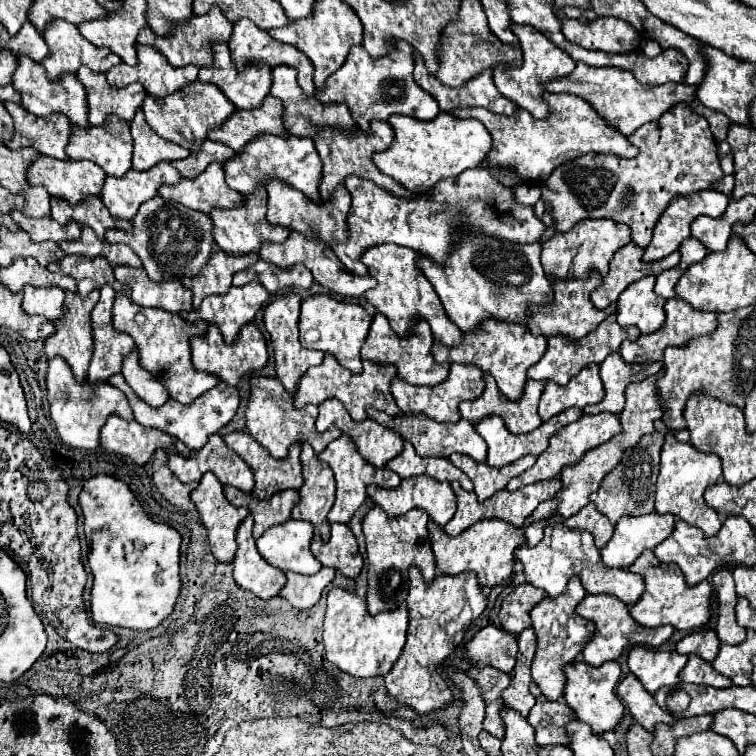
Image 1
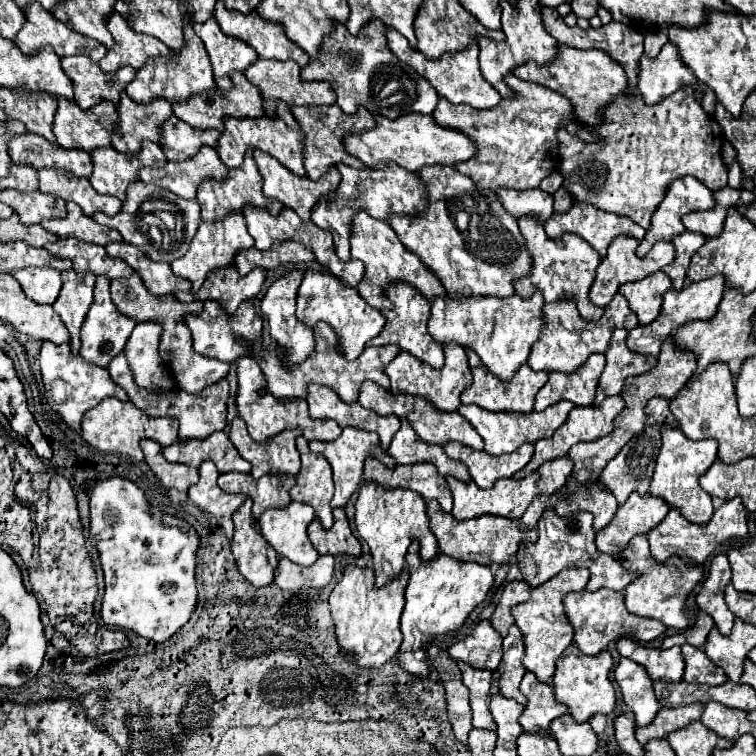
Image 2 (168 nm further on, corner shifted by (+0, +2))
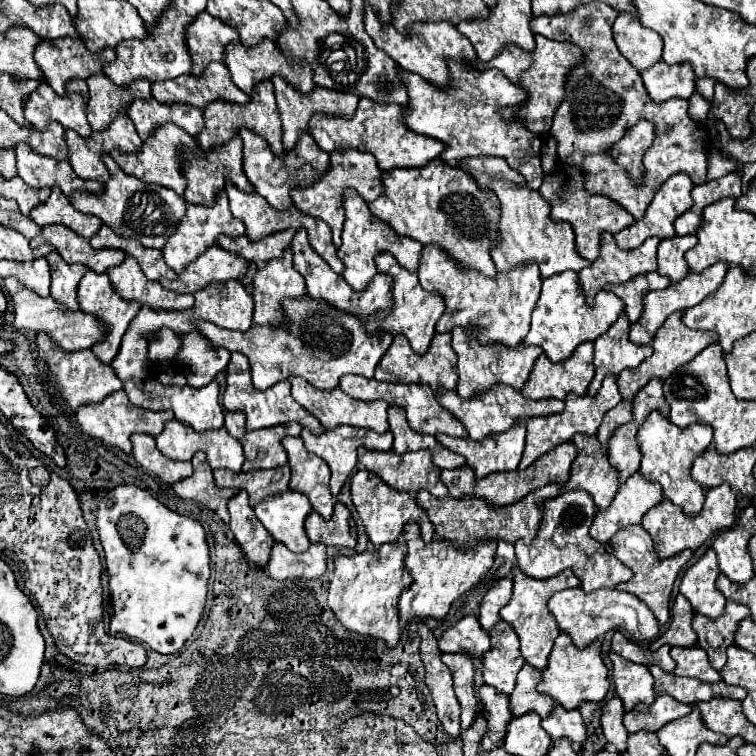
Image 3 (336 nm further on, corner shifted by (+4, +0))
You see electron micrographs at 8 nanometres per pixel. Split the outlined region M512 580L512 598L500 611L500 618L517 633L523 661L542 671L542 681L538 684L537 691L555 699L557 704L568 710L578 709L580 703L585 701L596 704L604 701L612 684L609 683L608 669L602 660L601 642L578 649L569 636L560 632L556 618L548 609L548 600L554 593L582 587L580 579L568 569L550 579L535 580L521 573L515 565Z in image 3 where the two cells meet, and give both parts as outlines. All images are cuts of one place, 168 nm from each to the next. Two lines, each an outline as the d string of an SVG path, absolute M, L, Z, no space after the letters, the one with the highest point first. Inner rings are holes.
M518 566L513 567L512 598L500 611L500 618L514 629L519 638L520 651L523 661L542 671L548 666L548 658L552 652L555 639L560 636L556 618L548 609L548 600L554 593L568 588L582 587L580 579L571 569L561 571L550 579L535 580L521 573Z
M560 632L560 636L555 639L552 646L548 666L542 670L542 681L538 684L537 691L555 699L557 704L568 710L578 709L580 703L585 701L601 703L608 694L608 690L612 688L608 680L608 669L602 658L601 642L587 645L585 649L578 649L569 636Z

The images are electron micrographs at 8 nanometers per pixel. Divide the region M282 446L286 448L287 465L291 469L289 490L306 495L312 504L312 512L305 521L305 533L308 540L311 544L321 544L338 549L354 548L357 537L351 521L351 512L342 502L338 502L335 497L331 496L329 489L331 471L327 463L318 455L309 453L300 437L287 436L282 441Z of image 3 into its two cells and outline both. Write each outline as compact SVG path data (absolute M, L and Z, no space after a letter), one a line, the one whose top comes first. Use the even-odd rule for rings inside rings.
M287 436L282 441L288 455L288 466L291 469L289 490L302 493L308 497L312 510L329 521L334 504L338 502L331 496L329 482L331 471L321 457L309 453L300 437Z
M342 502L334 504L329 521L319 516L317 511L310 512L305 521L305 533L311 544L321 544L333 548L354 548L357 537L351 521L351 512Z

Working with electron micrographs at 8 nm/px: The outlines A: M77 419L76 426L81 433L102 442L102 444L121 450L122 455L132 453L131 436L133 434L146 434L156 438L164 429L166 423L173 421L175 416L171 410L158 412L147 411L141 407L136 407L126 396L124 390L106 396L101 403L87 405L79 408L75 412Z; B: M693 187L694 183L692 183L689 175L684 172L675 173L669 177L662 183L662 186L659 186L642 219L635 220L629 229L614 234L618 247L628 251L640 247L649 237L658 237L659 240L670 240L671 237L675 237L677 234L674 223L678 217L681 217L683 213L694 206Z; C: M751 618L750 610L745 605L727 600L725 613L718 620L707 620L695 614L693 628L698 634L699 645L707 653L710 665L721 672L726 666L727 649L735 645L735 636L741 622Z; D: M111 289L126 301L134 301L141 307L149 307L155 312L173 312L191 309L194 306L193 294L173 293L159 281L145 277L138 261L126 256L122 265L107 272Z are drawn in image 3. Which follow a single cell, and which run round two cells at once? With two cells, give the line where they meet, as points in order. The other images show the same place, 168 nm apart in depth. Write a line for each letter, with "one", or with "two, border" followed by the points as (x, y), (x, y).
A: one
B: one
C: one
D: one

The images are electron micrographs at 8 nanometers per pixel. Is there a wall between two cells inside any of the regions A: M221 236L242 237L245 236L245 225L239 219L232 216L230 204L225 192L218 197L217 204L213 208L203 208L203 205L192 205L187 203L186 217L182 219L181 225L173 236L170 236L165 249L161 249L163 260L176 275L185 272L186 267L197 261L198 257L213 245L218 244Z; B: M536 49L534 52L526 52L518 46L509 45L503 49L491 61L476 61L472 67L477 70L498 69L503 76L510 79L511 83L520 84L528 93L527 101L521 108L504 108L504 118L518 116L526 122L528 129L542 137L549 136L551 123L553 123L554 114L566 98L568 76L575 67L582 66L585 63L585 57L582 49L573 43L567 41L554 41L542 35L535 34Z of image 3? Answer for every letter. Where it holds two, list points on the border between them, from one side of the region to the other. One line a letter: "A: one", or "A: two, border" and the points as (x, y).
A: one
B: one

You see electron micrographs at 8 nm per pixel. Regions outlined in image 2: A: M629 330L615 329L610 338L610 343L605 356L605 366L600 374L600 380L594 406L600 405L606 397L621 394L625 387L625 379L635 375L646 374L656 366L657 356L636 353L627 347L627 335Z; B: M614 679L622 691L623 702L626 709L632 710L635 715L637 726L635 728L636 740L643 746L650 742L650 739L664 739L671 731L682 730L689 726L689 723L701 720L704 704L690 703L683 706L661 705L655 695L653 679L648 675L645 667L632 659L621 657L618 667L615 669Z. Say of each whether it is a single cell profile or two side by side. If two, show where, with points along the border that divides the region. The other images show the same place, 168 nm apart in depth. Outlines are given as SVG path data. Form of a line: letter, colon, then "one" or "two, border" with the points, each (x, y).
A: one
B: two, border (661, 705), (650, 722), (637, 726)

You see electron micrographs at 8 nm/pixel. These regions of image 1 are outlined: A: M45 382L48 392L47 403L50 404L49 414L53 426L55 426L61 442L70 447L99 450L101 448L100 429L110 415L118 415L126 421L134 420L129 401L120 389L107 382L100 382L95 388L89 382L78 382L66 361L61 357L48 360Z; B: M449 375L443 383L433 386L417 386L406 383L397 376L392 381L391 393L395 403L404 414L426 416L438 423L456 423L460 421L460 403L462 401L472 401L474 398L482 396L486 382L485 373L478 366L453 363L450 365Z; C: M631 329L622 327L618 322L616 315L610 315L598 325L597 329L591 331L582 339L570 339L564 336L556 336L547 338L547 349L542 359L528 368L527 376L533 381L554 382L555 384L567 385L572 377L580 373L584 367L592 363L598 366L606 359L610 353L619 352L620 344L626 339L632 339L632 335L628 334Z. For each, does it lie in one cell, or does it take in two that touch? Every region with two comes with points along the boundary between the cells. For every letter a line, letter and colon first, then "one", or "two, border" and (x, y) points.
A: one
B: one
C: one

